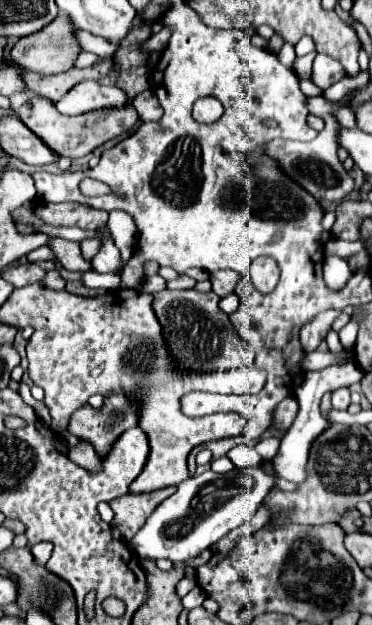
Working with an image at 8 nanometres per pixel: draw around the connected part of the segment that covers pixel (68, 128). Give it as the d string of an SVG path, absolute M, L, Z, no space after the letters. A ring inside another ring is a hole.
M44 97L30 99L26 105L22 105L18 109L18 115L26 123L26 127L36 131L36 135L48 147L52 147L58 155L72 157L72 159L84 157L84 155L92 153L96 147L104 145L106 141L120 137L122 133L130 131L138 121L138 113L134 111L132 105L126 105L122 109L100 109L100 111L84 113L84 115L78 115L78 117L66 117L66 115L60 115L56 111L56 107Z

